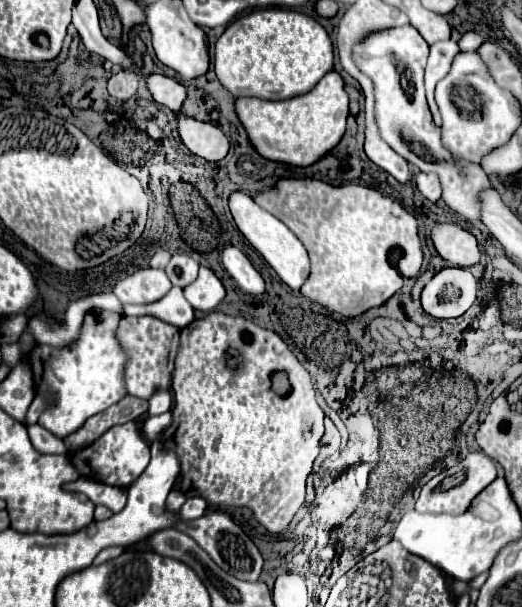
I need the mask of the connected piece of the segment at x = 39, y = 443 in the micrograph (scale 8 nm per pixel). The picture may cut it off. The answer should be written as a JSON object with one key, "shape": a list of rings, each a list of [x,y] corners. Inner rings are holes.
{"shape":[[[29,425],[27,427],[29,431],[29,437],[31,437],[31,443],[33,447],[43,453],[43,455],[51,455],[51,453],[65,453],[65,445],[59,437],[55,437],[53,433],[49,433],[47,429],[43,429],[41,425]]]}

